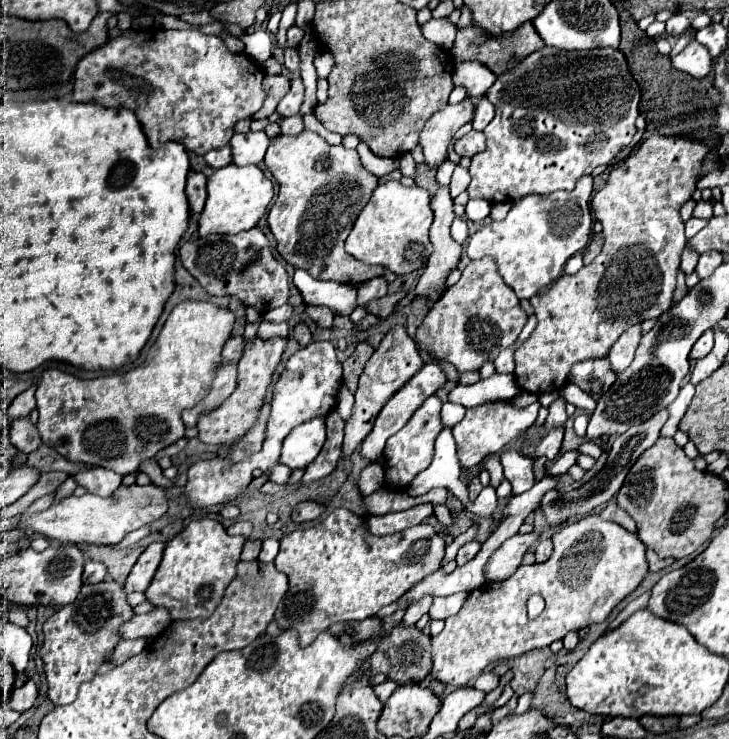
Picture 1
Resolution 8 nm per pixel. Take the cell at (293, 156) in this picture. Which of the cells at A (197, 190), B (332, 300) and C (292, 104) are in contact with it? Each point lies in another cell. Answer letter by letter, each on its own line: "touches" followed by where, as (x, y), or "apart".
A: apart
B: touches (323, 279)
C: apart

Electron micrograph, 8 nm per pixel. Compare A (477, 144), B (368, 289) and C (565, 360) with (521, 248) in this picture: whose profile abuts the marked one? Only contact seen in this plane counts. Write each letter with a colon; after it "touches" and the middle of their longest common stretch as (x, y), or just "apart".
A: apart
B: apart
C: touches (547, 285)

